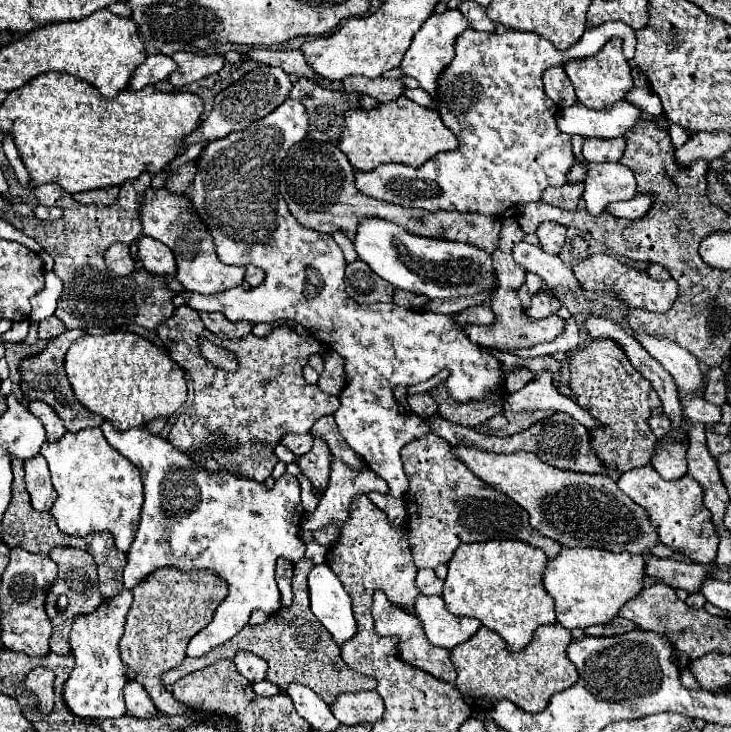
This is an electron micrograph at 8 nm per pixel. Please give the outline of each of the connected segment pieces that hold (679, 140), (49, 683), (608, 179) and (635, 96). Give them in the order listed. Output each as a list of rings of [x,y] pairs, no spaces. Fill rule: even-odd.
[[[672,125],[672,129],[670,129],[670,141],[672,141],[674,149],[678,149],[684,141],[688,141],[688,133],[680,125]]]
[[[38,667],[32,669],[26,677],[26,689],[38,697],[38,711],[50,713],[54,709],[54,673]]]
[[[584,161],[588,175],[584,179],[584,201],[590,215],[600,215],[612,201],[632,199],[636,195],[636,179],[632,169],[620,163],[588,163]]]
[[[634,87],[634,89],[628,93],[628,99],[630,99],[632,105],[638,105],[644,113],[650,113],[650,115],[654,115],[654,117],[662,113],[660,99],[658,99],[658,95],[656,95],[652,89]]]

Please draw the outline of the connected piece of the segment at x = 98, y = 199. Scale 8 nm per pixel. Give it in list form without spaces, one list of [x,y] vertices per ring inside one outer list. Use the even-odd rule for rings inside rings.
[[[118,187],[94,189],[94,191],[86,191],[86,193],[74,195],[74,199],[78,203],[86,203],[86,205],[110,205],[116,197],[118,197]]]

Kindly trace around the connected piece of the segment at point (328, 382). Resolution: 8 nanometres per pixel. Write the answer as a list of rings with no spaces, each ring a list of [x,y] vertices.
[[[332,349],[322,353],[324,359],[324,371],[318,379],[318,387],[328,393],[328,395],[340,395],[342,389],[346,387],[346,373],[344,373],[344,361],[338,353],[334,353]]]

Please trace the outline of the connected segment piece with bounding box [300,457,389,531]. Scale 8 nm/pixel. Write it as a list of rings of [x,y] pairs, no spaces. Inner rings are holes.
[[[332,457],[332,465],[330,465],[330,483],[322,495],[322,501],[318,503],[314,513],[305,513],[302,517],[300,528],[305,531],[314,531],[318,528],[324,527],[326,523],[336,523],[338,527],[348,519],[348,509],[354,497],[358,495],[367,494],[369,492],[379,492],[382,494],[389,494],[388,485],[386,481],[382,481],[382,477],[378,477],[374,471],[366,469],[366,471],[356,471],[352,467],[348,467],[342,459]]]

